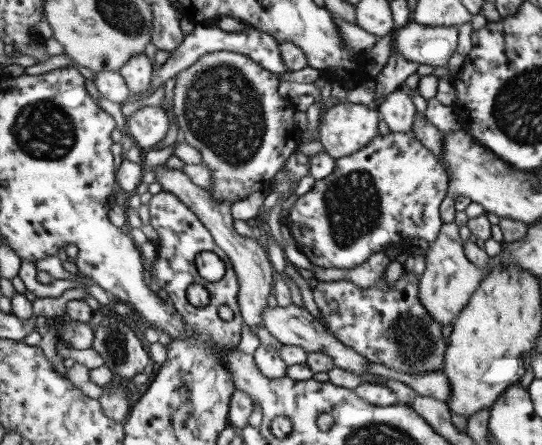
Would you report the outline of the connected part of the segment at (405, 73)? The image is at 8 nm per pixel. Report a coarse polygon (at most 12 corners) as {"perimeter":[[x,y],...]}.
{"perimeter":[[392,50],[374,78],[374,99],[388,95],[416,72],[415,62]]}

